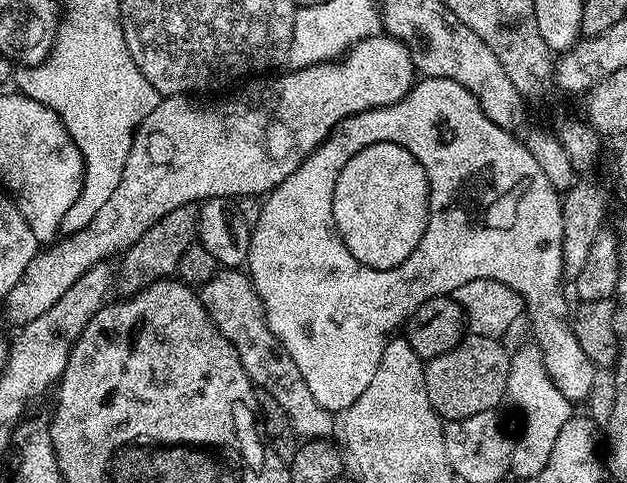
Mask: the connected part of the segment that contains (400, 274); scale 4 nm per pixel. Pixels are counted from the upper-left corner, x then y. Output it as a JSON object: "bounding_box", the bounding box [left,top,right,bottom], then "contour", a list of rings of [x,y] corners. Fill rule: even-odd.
{"bounding_box":[246,76,598,414],"contour":[[[425,76],[417,79],[406,94],[406,98],[402,98],[398,103],[385,108],[371,108],[365,112],[359,112],[355,117],[348,117],[313,150],[306,158],[306,162],[302,162],[302,166],[298,166],[298,170],[294,170],[294,174],[290,174],[290,178],[286,178],[280,185],[267,193],[263,197],[262,203],[264,205],[261,206],[256,220],[254,216],[254,223],[250,228],[252,237],[250,238],[246,271],[252,277],[254,286],[262,298],[268,325],[274,330],[274,334],[282,342],[282,346],[286,346],[290,358],[294,358],[294,363],[302,373],[302,378],[310,389],[310,394],[314,394],[314,399],[318,401],[318,406],[322,406],[327,412],[342,414],[350,406],[354,406],[354,402],[358,402],[358,398],[365,392],[366,386],[370,386],[374,374],[378,374],[378,362],[382,362],[382,350],[386,350],[390,337],[395,333],[392,331],[400,323],[401,327],[405,322],[411,320],[413,314],[418,310],[418,306],[422,306],[435,296],[454,294],[458,290],[458,286],[466,286],[466,282],[474,282],[478,278],[502,282],[515,289],[522,297],[527,319],[532,319],[532,332],[536,335],[537,340],[535,343],[543,354],[548,377],[554,382],[554,386],[558,386],[561,394],[573,402],[584,400],[591,394],[592,387],[596,384],[598,369],[595,364],[590,362],[590,358],[586,358],[582,346],[578,346],[578,338],[574,338],[570,308],[568,312],[568,300],[564,297],[566,269],[564,266],[564,215],[562,214],[561,193],[557,192],[554,186],[550,186],[550,178],[546,178],[546,174],[542,174],[542,166],[538,166],[534,154],[530,154],[530,150],[526,150],[523,142],[513,133],[493,122],[482,110],[478,98],[474,98],[474,94],[470,94],[470,90],[466,90],[466,86],[458,86],[458,82],[454,82],[450,78]],[[372,143],[402,144],[425,167],[426,178],[429,182],[429,220],[425,233],[422,234],[421,241],[418,242],[413,253],[401,265],[394,266],[393,269],[372,269],[350,254],[350,250],[339,236],[331,205],[334,202],[334,186],[339,172],[356,154],[358,146]]]}

